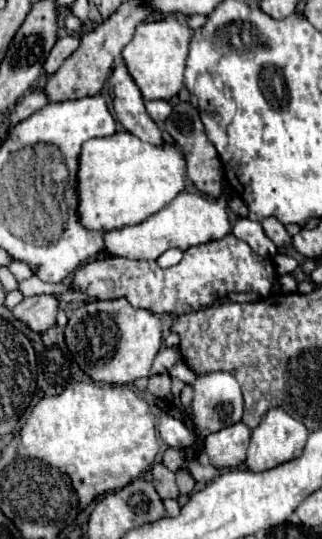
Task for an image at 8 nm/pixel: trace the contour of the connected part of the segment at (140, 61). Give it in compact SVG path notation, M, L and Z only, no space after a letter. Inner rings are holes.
M164 17L160 21L144 21L136 27L132 41L124 47L122 57L132 75L134 83L140 87L144 101L164 99L170 101L184 87L184 65L188 57L190 27L180 23L176 17Z

